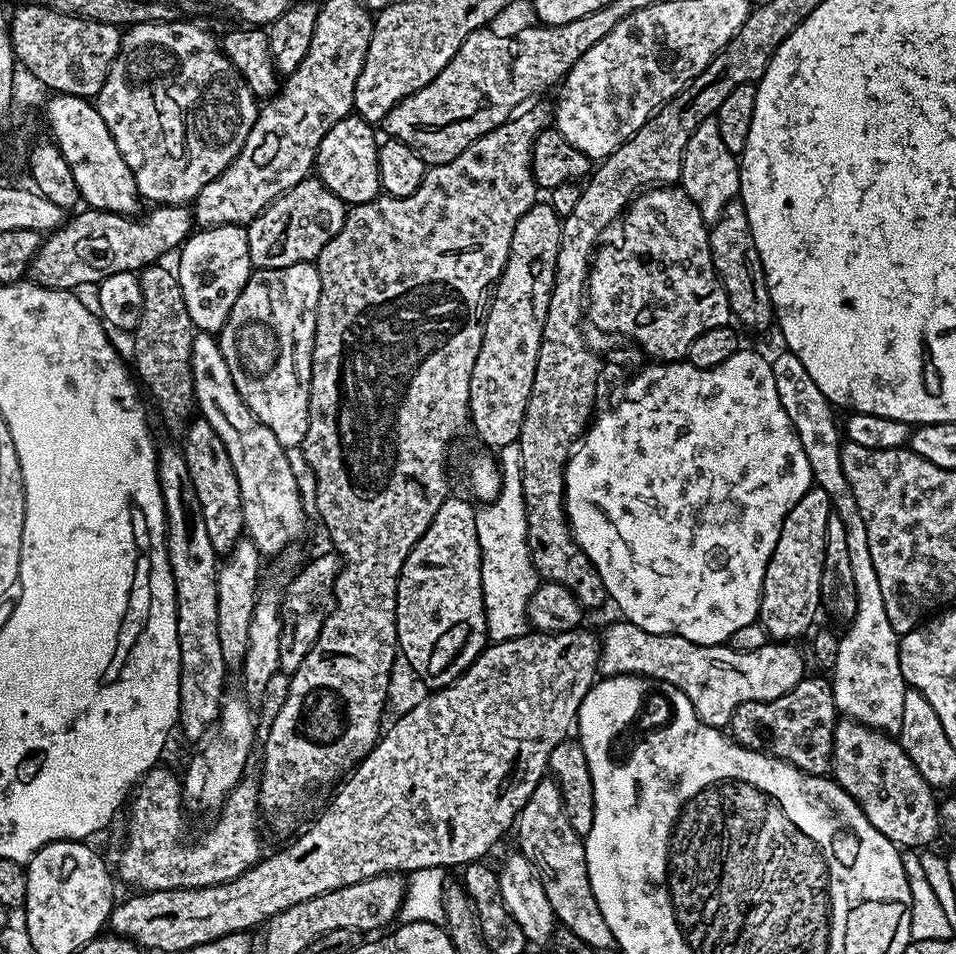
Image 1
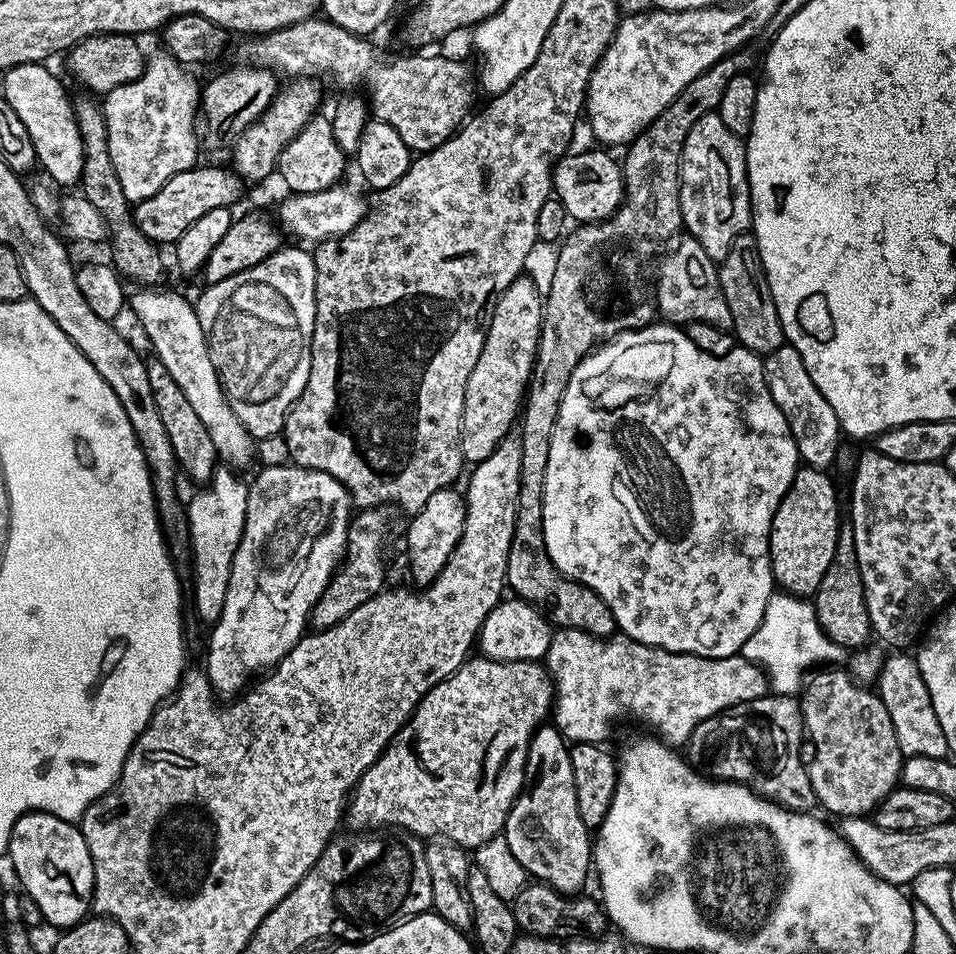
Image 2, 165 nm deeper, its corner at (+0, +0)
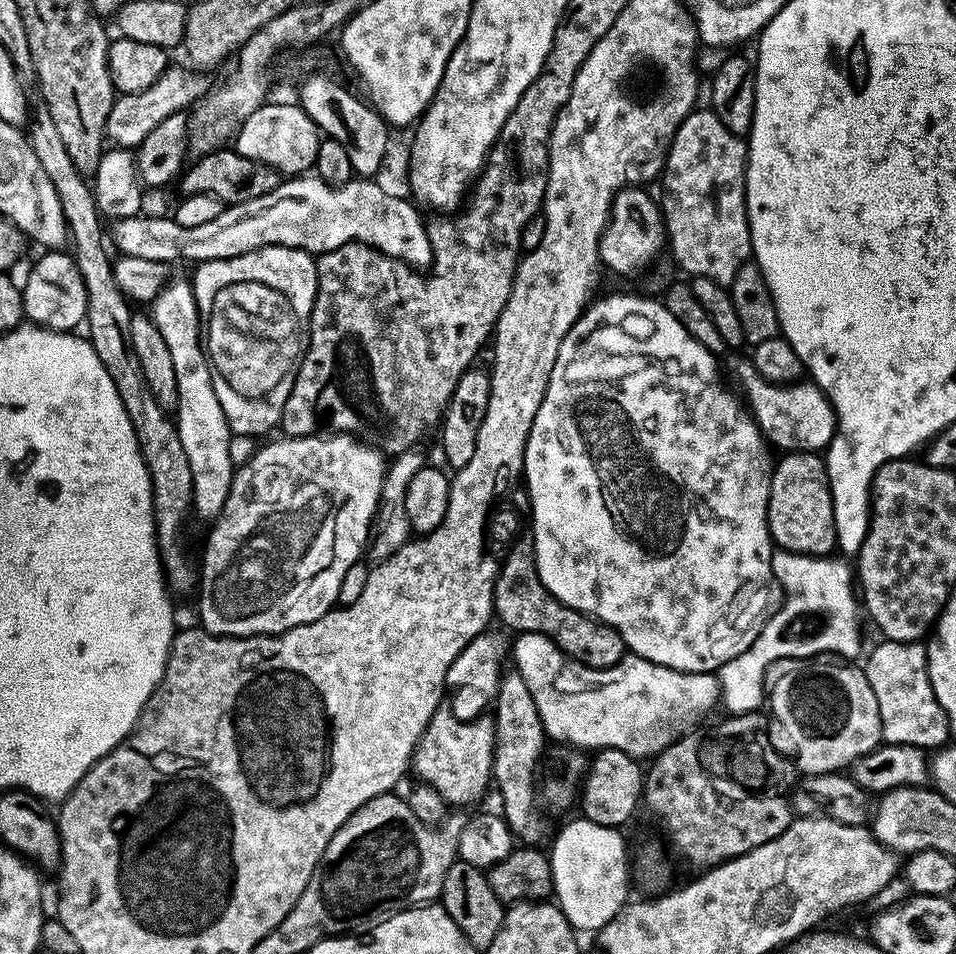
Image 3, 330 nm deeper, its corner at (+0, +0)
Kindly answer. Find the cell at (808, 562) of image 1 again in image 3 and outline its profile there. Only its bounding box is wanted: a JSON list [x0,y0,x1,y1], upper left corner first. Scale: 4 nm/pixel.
[768,452,836,556]

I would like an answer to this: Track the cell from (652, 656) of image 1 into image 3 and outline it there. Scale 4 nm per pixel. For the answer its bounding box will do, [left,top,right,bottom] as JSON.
[510,632,722,758]

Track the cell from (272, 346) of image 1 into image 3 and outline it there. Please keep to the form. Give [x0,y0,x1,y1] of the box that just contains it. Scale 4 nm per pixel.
[190,246,318,438]

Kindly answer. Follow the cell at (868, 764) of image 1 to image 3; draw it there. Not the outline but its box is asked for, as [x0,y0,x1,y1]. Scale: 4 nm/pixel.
[770,658,884,776]

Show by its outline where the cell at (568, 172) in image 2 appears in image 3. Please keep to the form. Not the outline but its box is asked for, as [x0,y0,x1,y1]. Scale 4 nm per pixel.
[600,186,666,276]

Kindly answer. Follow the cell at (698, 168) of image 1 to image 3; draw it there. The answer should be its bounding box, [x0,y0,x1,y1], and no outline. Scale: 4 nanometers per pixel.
[662,110,752,286]

